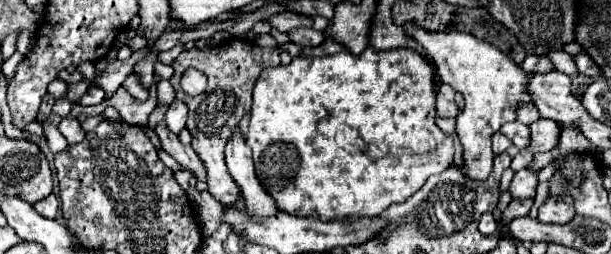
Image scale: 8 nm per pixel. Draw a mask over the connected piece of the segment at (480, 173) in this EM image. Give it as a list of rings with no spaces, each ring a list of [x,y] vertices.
[[[415,22],[403,24],[403,30],[427,52],[427,56],[437,66],[439,78],[443,78],[445,84],[453,86],[465,96],[465,106],[457,116],[457,134],[463,144],[465,160],[463,172],[469,178],[485,180],[493,164],[491,134],[497,132],[501,124],[515,120],[515,108],[519,104],[531,102],[527,92],[531,74],[523,72],[521,66],[517,66],[509,56],[505,56],[491,44],[485,44],[483,40],[477,40],[467,32],[429,32]]]

